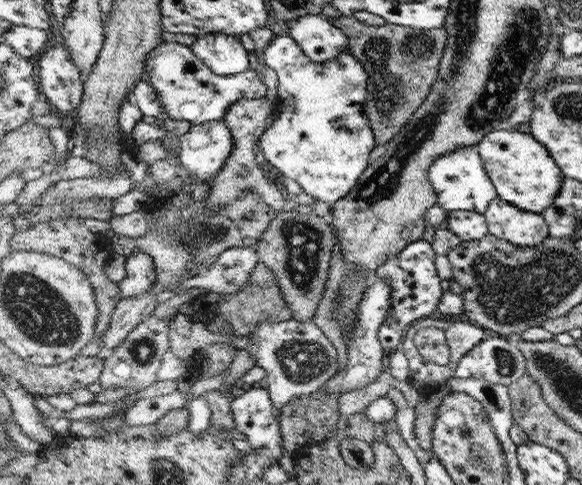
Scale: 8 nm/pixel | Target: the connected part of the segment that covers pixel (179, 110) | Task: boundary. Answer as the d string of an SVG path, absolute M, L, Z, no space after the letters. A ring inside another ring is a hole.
M165 42L149 54L146 61L147 80L157 88L158 96L173 122L189 121L199 125L207 121L221 120L235 101L258 99L267 95L261 72L249 68L235 76L221 76L192 52L191 47L177 42Z

